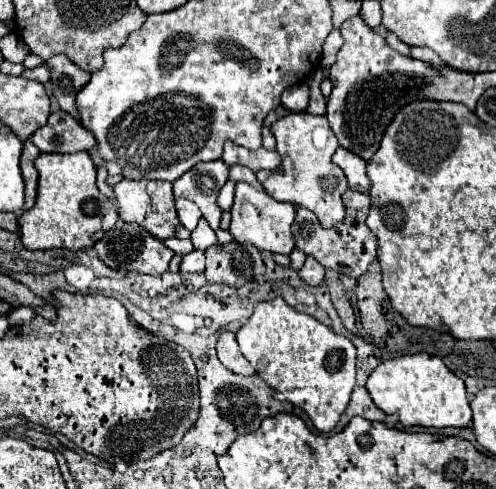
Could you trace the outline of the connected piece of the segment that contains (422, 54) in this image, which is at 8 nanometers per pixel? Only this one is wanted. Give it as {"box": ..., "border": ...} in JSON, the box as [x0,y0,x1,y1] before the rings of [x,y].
{"box":[411,47,447,67],"border":[[[411,47],[411,55],[415,57],[415,59],[419,59],[419,61],[425,61],[425,63],[431,63],[433,67],[447,67],[443,61],[441,61],[441,57],[437,57],[431,49],[425,49],[425,47]]]}

